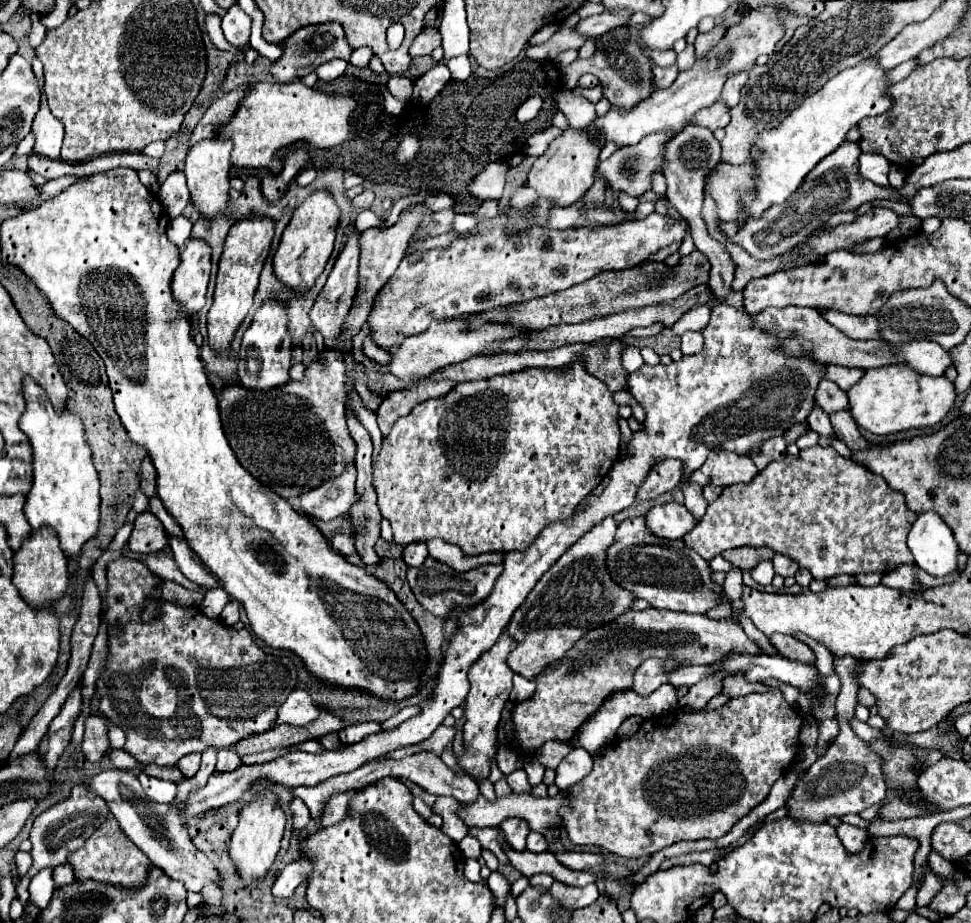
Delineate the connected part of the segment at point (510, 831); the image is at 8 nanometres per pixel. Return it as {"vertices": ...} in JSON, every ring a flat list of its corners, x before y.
{"vertices":[[512,818,512,820,504,820,500,824,500,830,504,832,504,840,508,844,508,848,516,850,516,852,522,852,526,850,526,836,530,832,528,828,528,822,520,820,520,818]]}

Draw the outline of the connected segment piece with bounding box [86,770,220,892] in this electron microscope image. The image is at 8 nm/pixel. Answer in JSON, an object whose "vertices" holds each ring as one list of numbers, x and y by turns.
{"vertices":[[104,770,96,776,88,776,86,782,106,800,124,834,154,862,156,868,162,868,166,876,184,882,186,890,192,892,200,892,206,884,220,886,220,870,192,844,180,812,172,804,158,804,150,800,144,794,136,774,128,770]]}

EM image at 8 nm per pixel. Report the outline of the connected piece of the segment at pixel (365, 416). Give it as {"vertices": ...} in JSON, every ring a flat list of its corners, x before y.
{"vertices":[[355,393,351,397,350,406,355,412,357,419,369,431,373,444,372,458,376,459,382,447,383,435,377,423,377,416,375,412,366,409,362,403,360,396]]}

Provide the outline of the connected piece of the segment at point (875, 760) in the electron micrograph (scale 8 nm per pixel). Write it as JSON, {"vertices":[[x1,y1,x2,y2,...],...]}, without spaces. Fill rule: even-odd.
{"vertices":[[834,656,834,670,842,680,842,690,836,700,836,712,840,722,840,734,834,744,830,744,828,754,824,758,818,758,808,772,798,780,792,798,786,806,790,806,790,816,796,820,810,820,810,822,826,822,828,816,842,816,842,814,858,814,864,808,884,802,888,796,888,790,884,786,882,778,882,760,876,756,864,740,860,740,852,728,850,720,854,718,856,708,856,694,858,694,858,680,852,678,852,670,856,666,856,658]]}

